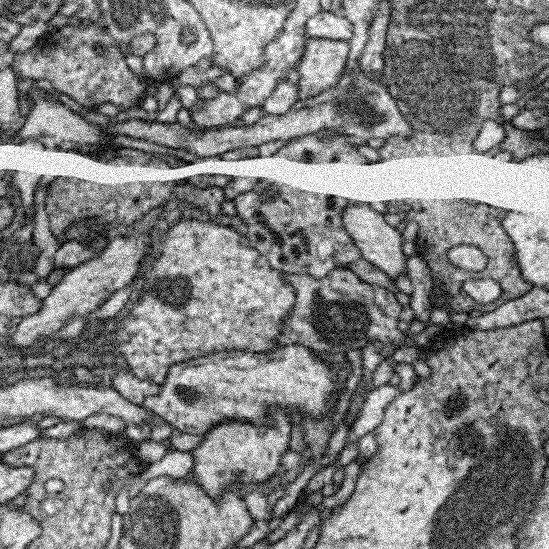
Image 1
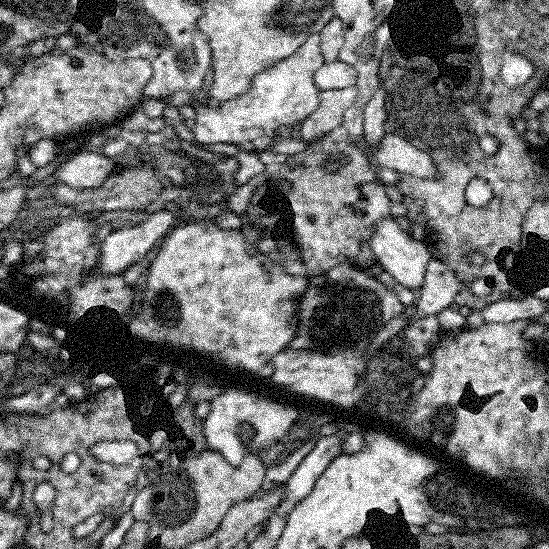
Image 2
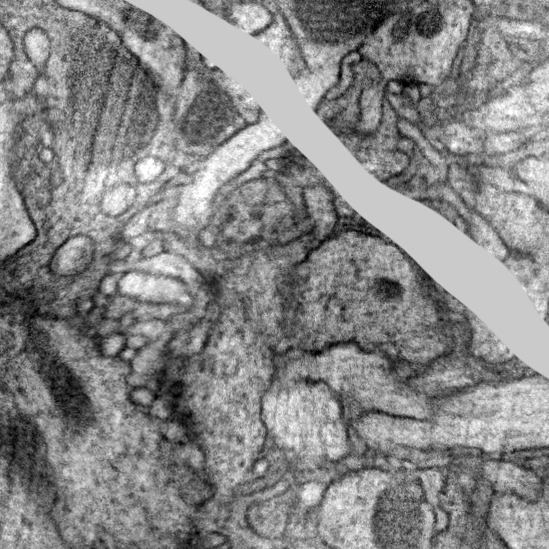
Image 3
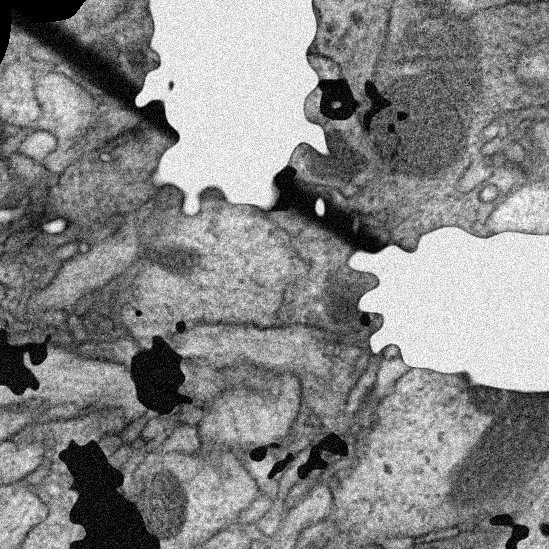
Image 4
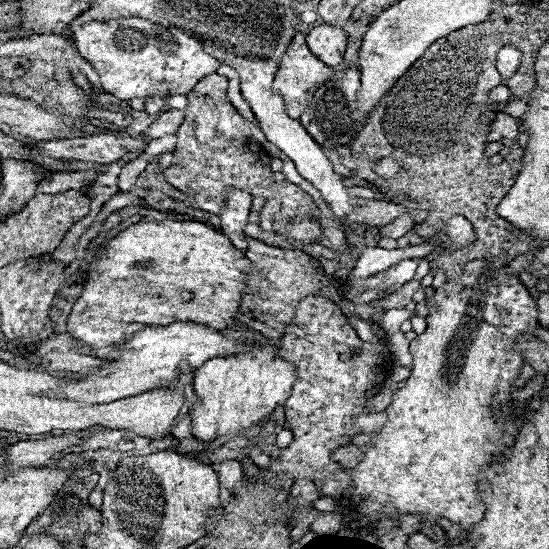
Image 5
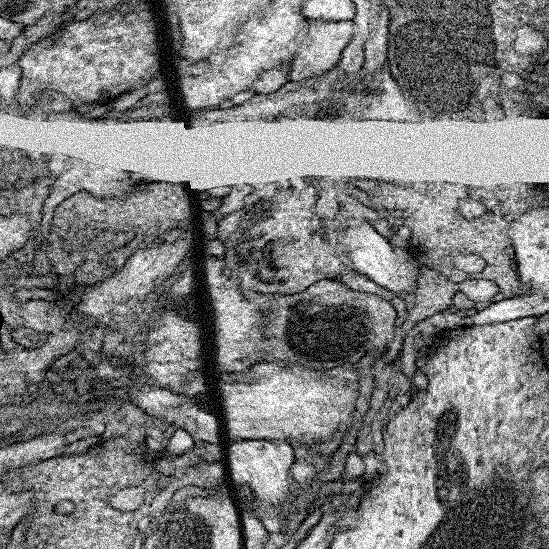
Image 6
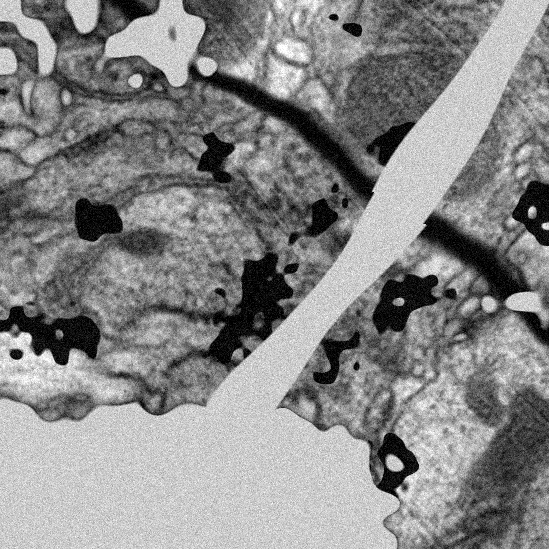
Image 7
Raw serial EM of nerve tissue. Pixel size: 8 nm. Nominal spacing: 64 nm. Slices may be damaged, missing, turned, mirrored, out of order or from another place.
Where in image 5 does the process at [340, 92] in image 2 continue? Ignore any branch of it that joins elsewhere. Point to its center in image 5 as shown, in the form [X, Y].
[298, 70]

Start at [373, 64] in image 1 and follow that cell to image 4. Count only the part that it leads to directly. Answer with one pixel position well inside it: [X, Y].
[367, 57]

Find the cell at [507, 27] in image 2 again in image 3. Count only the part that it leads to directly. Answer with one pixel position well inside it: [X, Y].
[105, 115]

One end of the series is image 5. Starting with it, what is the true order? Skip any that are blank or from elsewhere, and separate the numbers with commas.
5, 3, 7, 4, 1, 6, 2

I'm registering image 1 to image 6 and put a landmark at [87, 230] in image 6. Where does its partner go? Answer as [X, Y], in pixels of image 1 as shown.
[73, 208]

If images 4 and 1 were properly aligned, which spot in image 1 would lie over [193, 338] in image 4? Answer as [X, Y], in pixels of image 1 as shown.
[181, 369]

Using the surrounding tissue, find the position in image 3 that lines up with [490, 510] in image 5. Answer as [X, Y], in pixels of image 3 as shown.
[54, 528]

